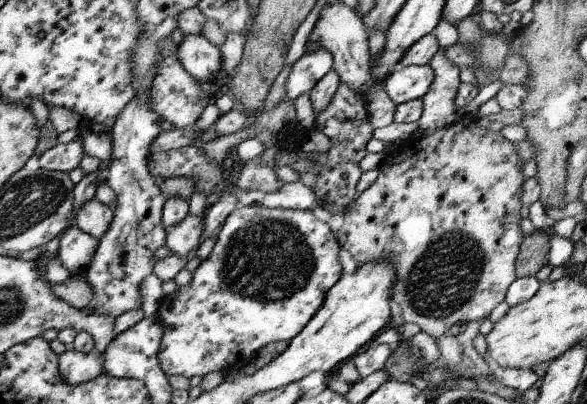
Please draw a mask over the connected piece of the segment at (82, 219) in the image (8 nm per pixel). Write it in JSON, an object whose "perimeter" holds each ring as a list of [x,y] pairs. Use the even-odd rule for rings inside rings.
{"perimeter":[[[93,197],[78,208],[74,224],[83,232],[93,236],[93,238],[101,240],[102,236],[107,232],[113,217],[112,208],[101,202],[97,197]]]}

